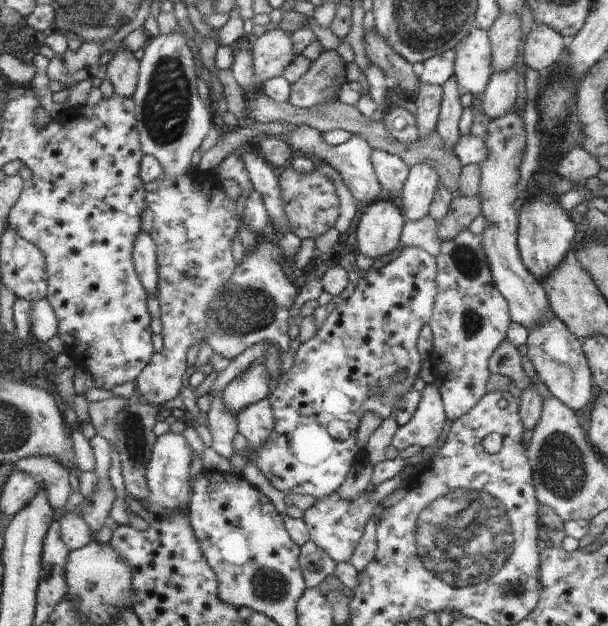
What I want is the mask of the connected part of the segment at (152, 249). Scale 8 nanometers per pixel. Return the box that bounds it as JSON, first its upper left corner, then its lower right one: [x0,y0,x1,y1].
[135,232,159,298]

